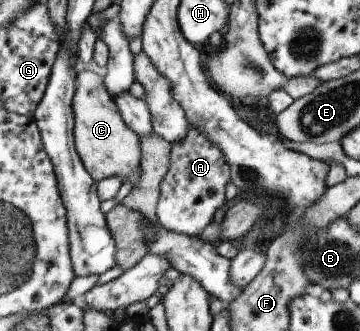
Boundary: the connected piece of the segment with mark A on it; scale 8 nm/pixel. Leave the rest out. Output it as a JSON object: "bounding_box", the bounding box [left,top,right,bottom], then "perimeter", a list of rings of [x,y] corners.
{"bounding_box":[157,125,233,236],"perimeter":[[[190,125],[186,139],[173,144],[170,171],[166,173],[161,185],[161,196],[157,207],[157,221],[168,231],[199,236],[207,225],[214,221],[218,208],[226,201],[226,185],[233,183],[229,159],[210,137]]]}

